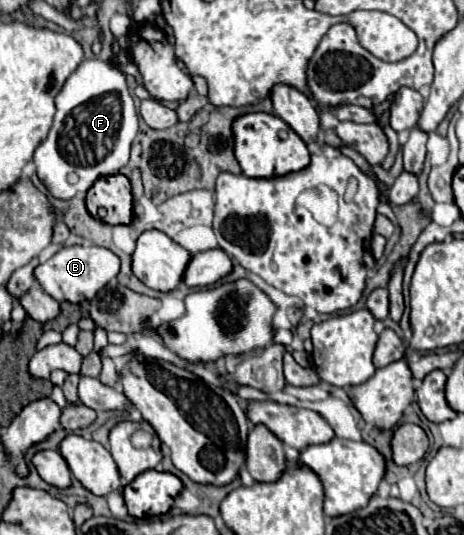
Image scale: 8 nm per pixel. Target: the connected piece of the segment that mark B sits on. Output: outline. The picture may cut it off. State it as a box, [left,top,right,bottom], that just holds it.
[34,245,120,303]

